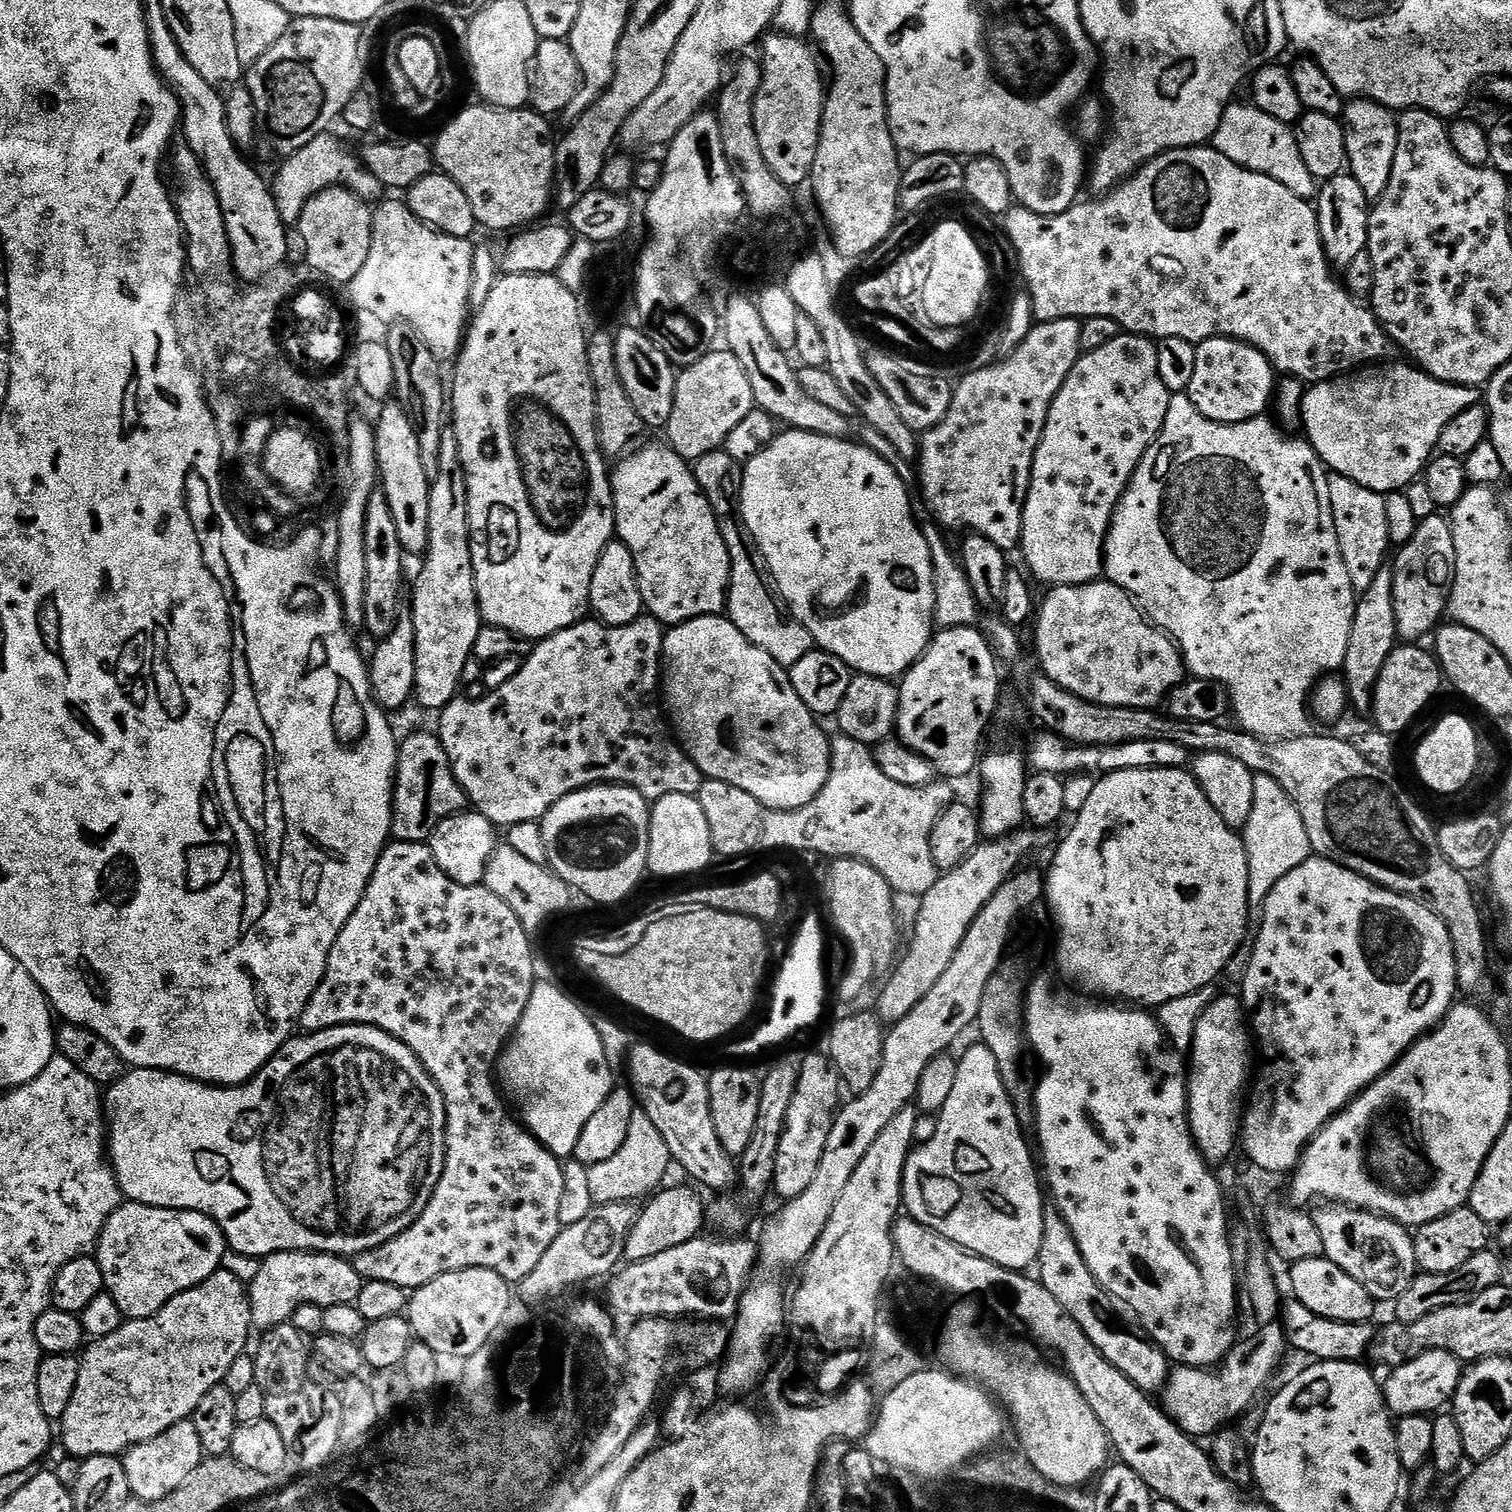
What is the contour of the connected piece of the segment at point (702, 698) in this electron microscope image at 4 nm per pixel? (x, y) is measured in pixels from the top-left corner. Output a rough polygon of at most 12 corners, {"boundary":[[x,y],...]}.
{"boundary":[[723,615],[669,627],[667,719],[707,779],[792,811],[828,740]]}

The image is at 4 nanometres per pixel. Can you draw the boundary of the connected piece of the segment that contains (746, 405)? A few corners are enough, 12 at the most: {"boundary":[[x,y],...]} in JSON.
{"boundary":[[733,352],[676,377],[666,443],[689,462],[723,449],[756,408]]}

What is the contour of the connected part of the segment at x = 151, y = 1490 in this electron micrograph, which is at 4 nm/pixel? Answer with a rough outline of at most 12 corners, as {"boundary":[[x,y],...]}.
{"boundary":[[191,1422],[122,1457],[128,1490],[167,1501],[206,1454]]}

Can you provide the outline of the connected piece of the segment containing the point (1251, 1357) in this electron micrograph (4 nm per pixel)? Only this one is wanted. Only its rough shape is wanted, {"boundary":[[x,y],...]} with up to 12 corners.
{"boundary":[[1265,1324],[1215,1370],[1176,1366],[1162,1388],[1171,1423],[1215,1437],[1251,1406],[1286,1352]]}

